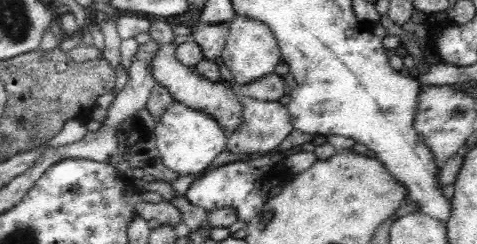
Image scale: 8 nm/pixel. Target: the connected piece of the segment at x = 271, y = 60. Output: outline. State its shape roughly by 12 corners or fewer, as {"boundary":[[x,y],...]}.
{"boundary":[[235,16],[221,57],[250,85],[282,62],[263,22]]}

